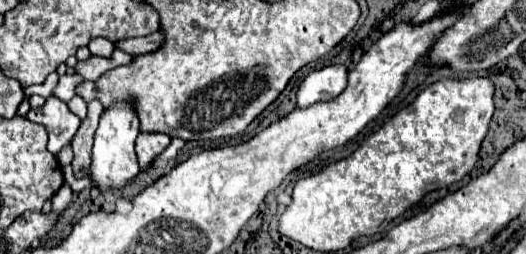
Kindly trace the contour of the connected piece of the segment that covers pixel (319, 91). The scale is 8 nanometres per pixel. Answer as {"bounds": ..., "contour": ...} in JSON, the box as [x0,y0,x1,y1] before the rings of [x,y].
{"bounds":[298,64,348,108],"contour":[[[332,64],[322,70],[310,72],[298,90],[298,108],[336,98],[346,88],[346,76],[348,68],[342,64]]]}

